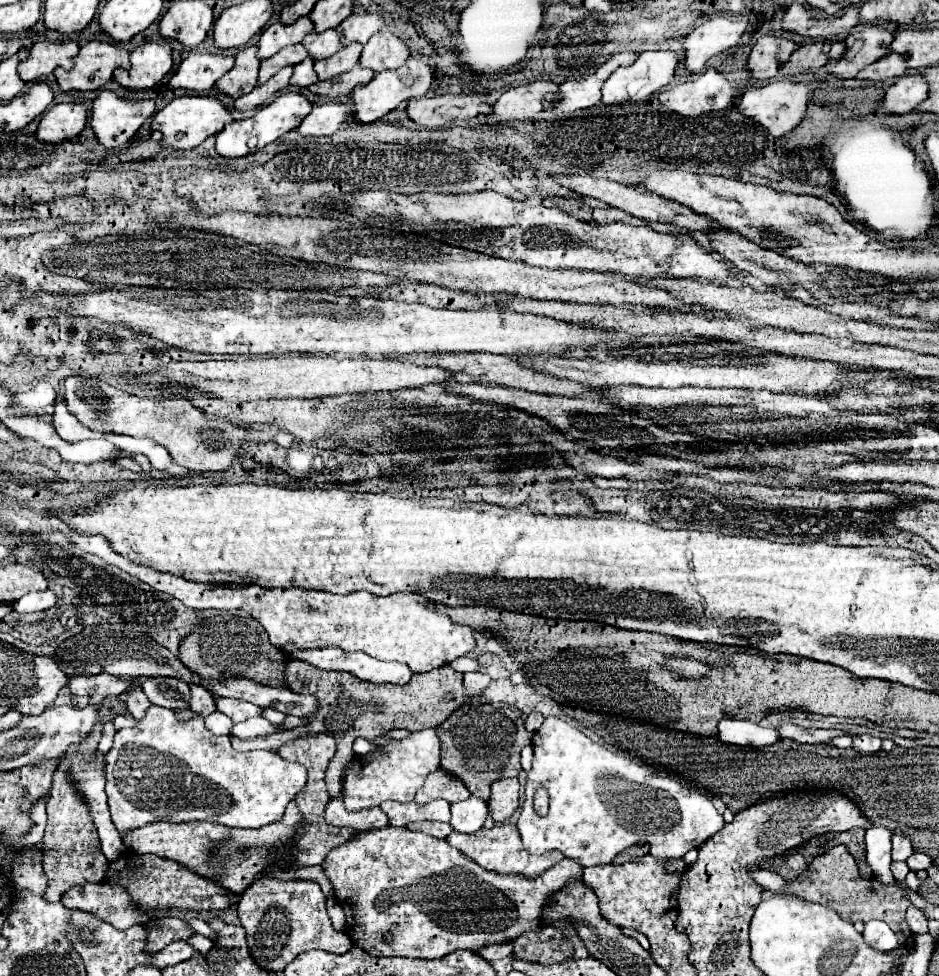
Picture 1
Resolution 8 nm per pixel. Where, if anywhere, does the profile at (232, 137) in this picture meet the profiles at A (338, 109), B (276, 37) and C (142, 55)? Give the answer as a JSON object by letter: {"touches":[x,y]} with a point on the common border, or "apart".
{"A":{"touches":[304,117]},"B":"apart","C":"apart"}

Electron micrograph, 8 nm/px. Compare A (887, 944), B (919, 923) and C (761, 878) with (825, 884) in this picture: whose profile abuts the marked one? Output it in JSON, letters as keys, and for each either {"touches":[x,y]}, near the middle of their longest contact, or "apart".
{"A":{"touches":[890,929]},"B":{"touches":[908,924]},"C":{"touches":[785,887]}}

